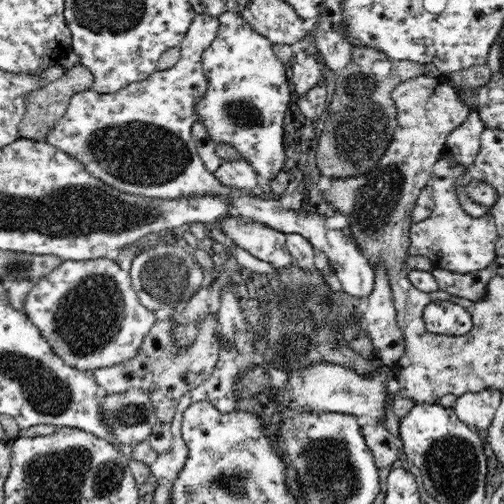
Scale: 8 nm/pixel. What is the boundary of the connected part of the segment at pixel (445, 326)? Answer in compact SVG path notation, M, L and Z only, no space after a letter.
M451 301L430 302L424 308L426 331L446 336L464 336L472 330L474 322L466 309Z

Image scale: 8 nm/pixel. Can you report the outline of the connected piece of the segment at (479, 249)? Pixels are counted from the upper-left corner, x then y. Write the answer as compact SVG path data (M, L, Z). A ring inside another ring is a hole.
M450 156L441 157L435 162L430 182L433 188L434 208L428 218L413 223L410 227L410 246L407 250L411 256L429 258L430 266L434 269L444 268L458 274L468 274L490 266L496 258L495 246L499 237L492 215L472 217L462 209L454 186L456 178L464 174L464 170L466 167Z

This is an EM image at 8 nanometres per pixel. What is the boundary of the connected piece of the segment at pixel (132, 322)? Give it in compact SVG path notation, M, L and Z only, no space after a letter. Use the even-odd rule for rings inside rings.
M107 258L62 261L50 274L35 280L23 311L63 362L86 373L124 364L134 358L137 350L144 344L144 338L147 338L148 332L156 323L154 312L150 312L140 303L129 273Z

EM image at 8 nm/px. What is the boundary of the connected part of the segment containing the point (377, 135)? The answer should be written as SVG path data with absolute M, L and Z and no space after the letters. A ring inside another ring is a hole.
M372 47L353 48L352 60L336 75L334 96L327 106L326 136L322 134L318 141L322 154L317 166L321 176L350 178L373 170L397 127L397 111L391 92L401 82L424 75L425 70L422 63L394 60Z

